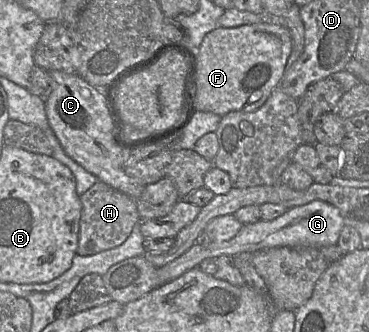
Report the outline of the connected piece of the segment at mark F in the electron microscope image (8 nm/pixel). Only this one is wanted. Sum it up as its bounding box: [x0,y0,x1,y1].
[189,19,292,116]

